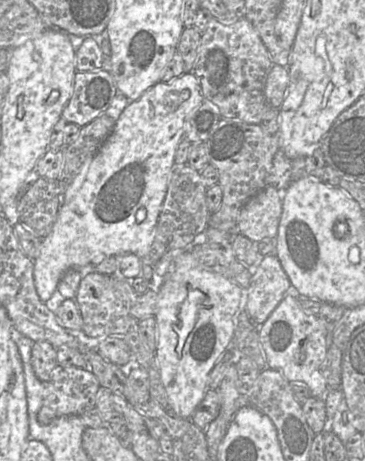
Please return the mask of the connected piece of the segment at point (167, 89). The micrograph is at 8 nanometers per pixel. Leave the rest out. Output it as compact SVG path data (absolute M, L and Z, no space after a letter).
M186 72L172 81L159 81L125 107L99 151L88 166L82 167L64 193L57 219L51 232L43 238L40 253L34 259L34 284L43 302L53 296L61 277L68 270L88 271L94 259L133 253L141 258L143 270L143 259L154 240L159 213L175 164L175 153L184 138L186 116L197 109L203 100L197 76Z

